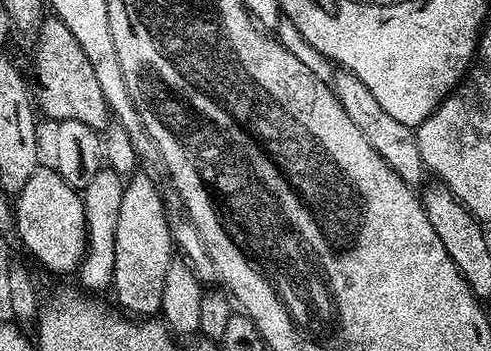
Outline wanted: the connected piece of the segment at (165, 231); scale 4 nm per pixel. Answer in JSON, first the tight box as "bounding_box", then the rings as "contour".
{"bounding_box":[111,169,175,317],"contour":[[[144,169],[128,176],[119,208],[119,226],[115,229],[115,269],[111,291],[117,294],[116,306],[133,317],[153,317],[160,312],[163,301],[163,281],[167,281],[167,269],[175,258],[173,231],[169,227],[169,214],[165,211],[163,191]]]}

